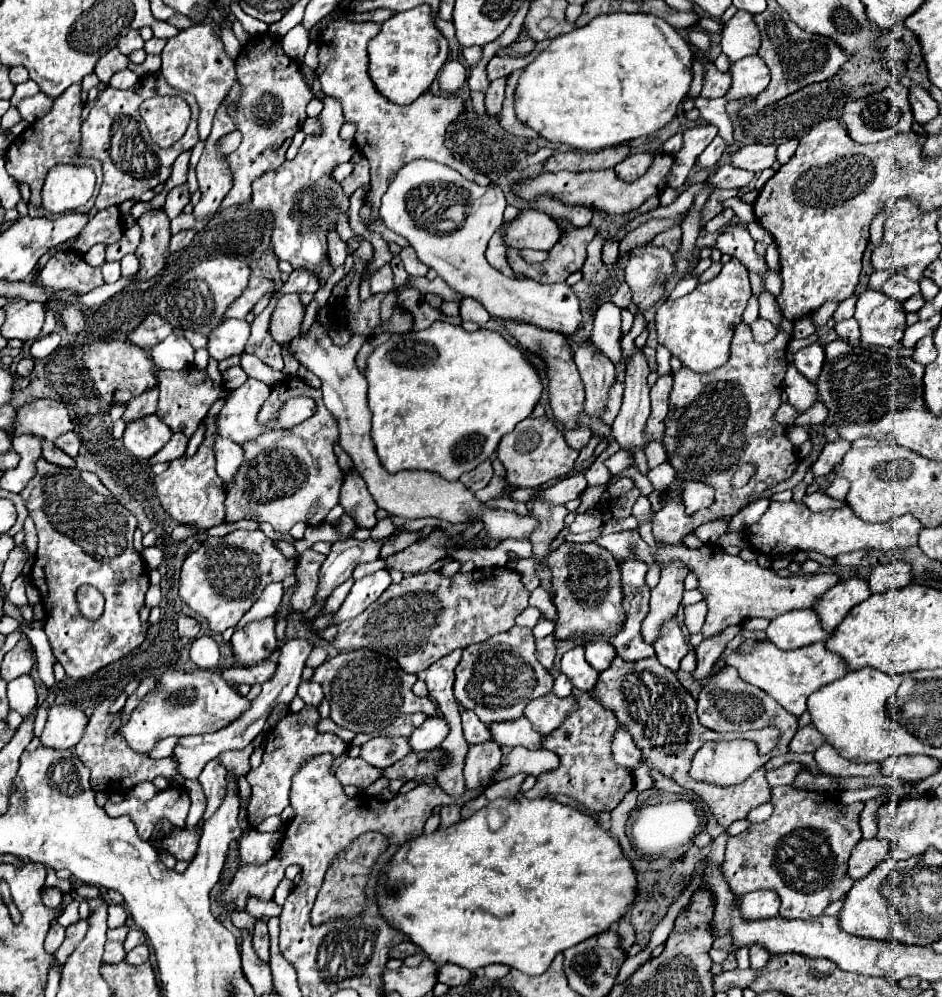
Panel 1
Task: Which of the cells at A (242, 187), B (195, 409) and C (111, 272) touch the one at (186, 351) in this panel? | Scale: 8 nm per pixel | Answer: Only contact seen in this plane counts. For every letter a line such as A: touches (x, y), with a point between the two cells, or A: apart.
A: apart
B: touches (174, 369)
C: apart

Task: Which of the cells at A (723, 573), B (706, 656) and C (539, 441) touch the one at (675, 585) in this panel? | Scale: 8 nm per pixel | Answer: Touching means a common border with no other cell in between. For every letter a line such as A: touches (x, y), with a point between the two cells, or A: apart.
A: touches (679, 562)
B: apart
C: apart

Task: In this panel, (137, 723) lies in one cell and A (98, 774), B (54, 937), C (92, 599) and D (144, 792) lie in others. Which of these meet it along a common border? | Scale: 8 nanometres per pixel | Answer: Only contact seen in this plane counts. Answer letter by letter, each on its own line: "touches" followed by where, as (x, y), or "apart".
A: touches (129, 719)
B: apart
C: apart
D: apart

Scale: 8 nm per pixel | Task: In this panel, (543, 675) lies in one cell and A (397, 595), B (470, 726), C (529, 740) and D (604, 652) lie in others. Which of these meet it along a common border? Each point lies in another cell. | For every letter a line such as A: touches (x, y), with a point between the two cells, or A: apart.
A: touches (489, 637)
B: touches (476, 715)
C: touches (506, 721)
D: apart

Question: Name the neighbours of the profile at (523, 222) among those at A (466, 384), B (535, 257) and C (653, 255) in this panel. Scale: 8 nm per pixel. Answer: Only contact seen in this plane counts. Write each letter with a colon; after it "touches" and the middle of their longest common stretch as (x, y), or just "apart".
A: apart
B: touches (533, 249)
C: apart

